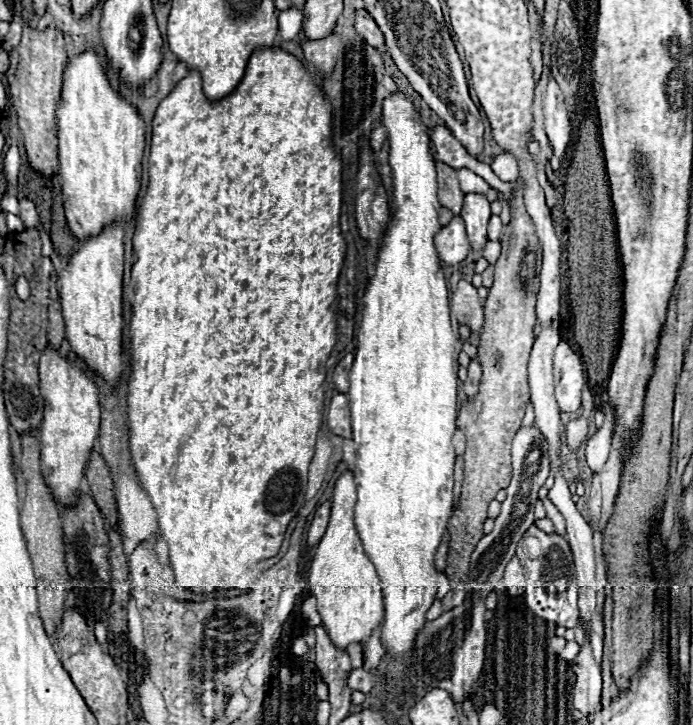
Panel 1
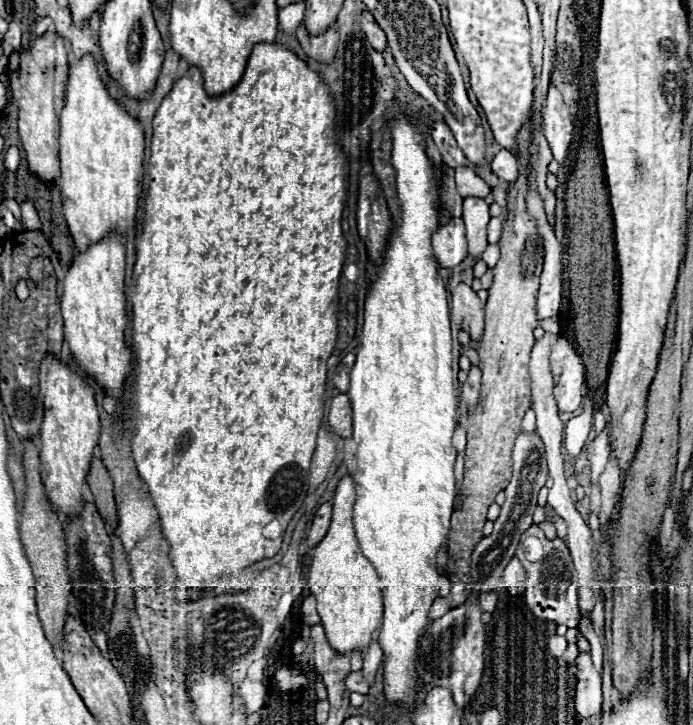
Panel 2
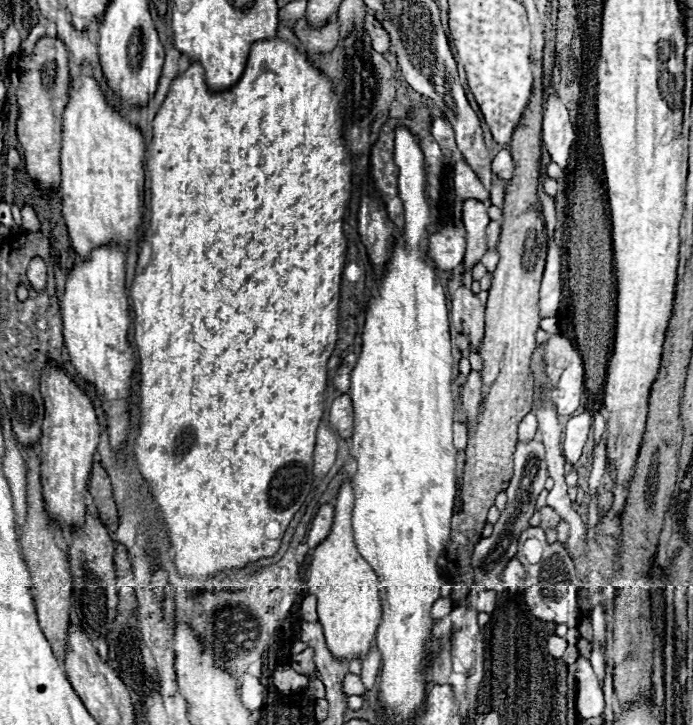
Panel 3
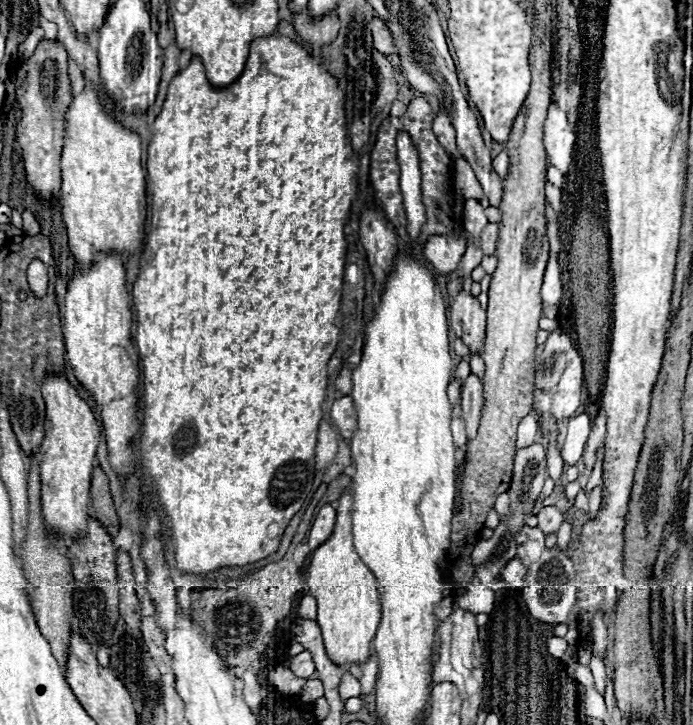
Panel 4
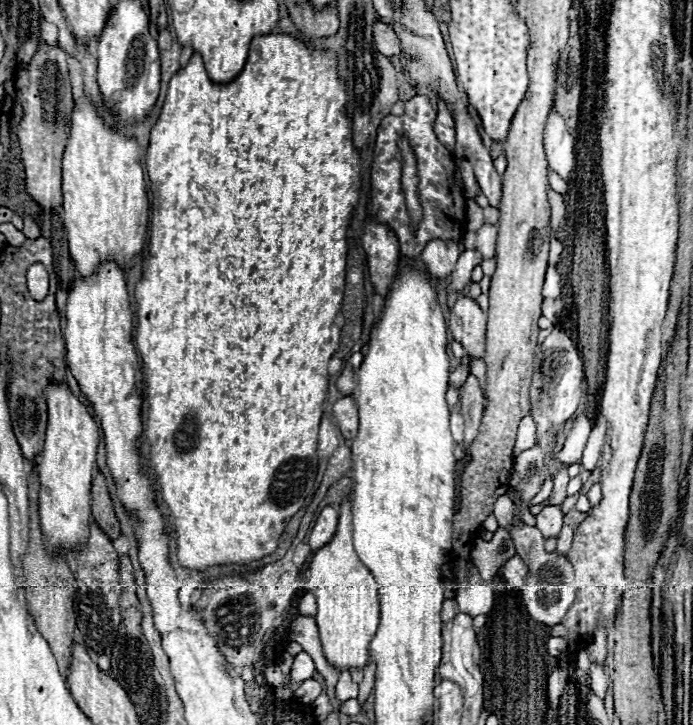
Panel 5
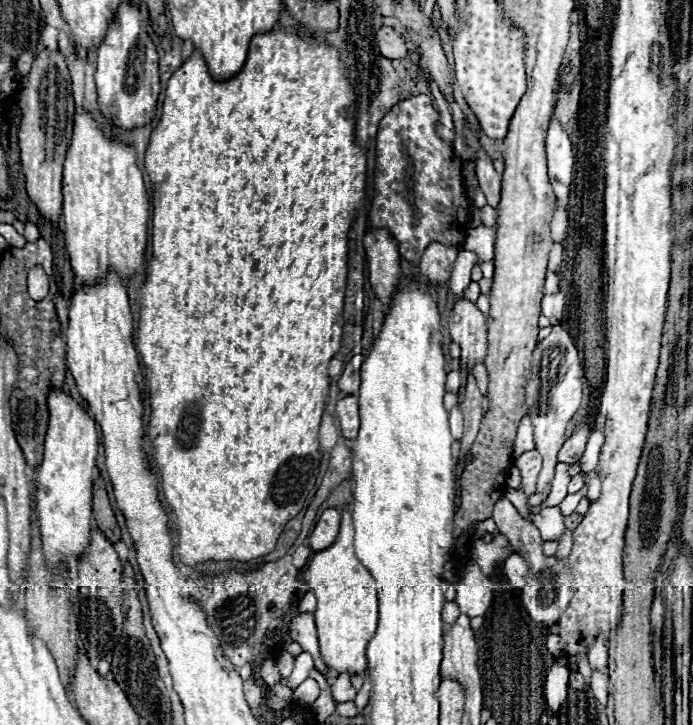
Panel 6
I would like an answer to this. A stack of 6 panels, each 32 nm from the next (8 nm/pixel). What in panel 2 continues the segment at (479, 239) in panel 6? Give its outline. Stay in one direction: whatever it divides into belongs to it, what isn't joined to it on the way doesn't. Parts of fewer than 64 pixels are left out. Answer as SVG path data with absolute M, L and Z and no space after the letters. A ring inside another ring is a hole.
M490 218L488 224L488 242L498 242L502 234L502 220L500 218Z

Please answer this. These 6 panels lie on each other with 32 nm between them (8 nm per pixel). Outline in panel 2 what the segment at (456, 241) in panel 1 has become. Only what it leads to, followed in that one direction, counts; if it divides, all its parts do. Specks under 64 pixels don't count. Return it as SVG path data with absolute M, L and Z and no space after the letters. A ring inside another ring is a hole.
M452 218L432 236L432 248L442 268L458 266L468 254L468 242L462 218Z

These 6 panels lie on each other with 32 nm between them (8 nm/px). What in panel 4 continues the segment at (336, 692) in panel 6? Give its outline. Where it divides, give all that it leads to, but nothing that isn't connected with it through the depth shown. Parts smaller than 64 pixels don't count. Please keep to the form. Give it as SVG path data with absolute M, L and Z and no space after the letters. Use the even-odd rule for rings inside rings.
M346 672L340 680L340 696L346 700L346 698L352 698L352 696L360 696L360 692L362 692L360 680L356 680L350 672Z

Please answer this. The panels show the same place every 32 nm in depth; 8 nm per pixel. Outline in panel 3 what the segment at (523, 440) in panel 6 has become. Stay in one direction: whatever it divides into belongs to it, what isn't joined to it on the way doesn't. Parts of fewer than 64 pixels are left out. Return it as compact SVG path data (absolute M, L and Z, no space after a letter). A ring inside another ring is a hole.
M528 412L522 420L522 424L518 427L518 436L520 440L530 440L536 436L536 414L534 412Z

